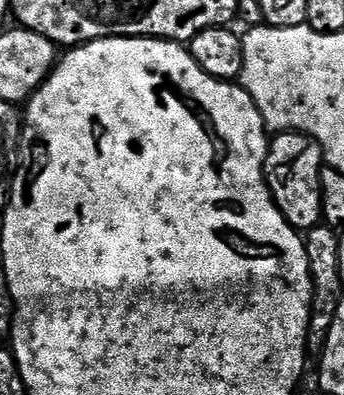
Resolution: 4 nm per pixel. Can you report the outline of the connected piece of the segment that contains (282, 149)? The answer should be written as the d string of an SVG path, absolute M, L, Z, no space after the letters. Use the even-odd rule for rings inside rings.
M299 132L273 135L269 152L264 159L264 181L276 199L278 210L297 232L307 234L310 229L321 223L322 186L318 167L318 148L312 137Z

